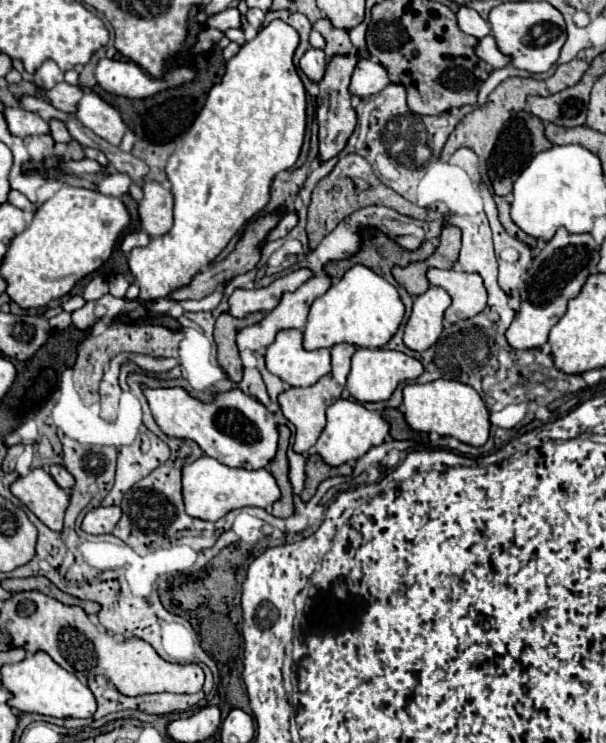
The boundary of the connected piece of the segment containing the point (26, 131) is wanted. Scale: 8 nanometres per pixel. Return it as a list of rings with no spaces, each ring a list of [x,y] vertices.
[[[5,107],[5,119],[7,127],[13,135],[17,137],[27,137],[27,135],[49,135],[49,123],[43,123],[39,115],[23,109],[23,107]]]

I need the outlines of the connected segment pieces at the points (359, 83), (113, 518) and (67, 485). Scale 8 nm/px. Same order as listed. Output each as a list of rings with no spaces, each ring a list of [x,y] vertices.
[[[361,59],[353,71],[349,91],[351,91],[351,95],[357,95],[357,97],[369,97],[369,95],[375,95],[381,89],[385,89],[389,83],[391,81],[389,81],[387,69],[381,63]]]
[[[97,507],[85,515],[81,529],[91,535],[111,533],[115,523],[119,521],[119,515],[121,515],[119,507]]]
[[[51,465],[51,477],[55,479],[55,483],[63,489],[63,491],[71,491],[71,487],[75,485],[75,479],[73,479],[73,475],[65,469],[65,467],[61,467],[61,465]]]

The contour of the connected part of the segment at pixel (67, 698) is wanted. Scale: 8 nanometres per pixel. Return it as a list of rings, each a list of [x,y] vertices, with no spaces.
[[[43,651],[35,655],[27,655],[19,663],[5,665],[1,669],[1,681],[3,681],[3,687],[7,687],[13,693],[13,697],[9,699],[9,705],[21,713],[39,713],[39,715],[57,717],[57,719],[67,719],[67,717],[87,719],[87,717],[93,717],[97,709],[95,697],[89,691],[89,687],[83,685],[75,675],[59,667]]]

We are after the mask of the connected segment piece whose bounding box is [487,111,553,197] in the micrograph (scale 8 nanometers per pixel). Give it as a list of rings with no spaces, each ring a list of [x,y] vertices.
[[[519,111],[511,121],[507,121],[507,125],[503,127],[499,139],[497,139],[497,145],[489,157],[489,179],[491,179],[491,185],[493,185],[493,191],[501,197],[507,197],[511,195],[513,191],[513,183],[515,179],[523,173],[523,169],[531,163],[531,159],[545,151],[545,149],[551,149],[553,143],[547,141],[547,137],[543,135],[543,121],[537,119],[535,115],[531,115],[529,111]]]

